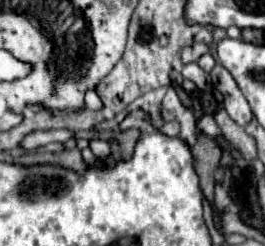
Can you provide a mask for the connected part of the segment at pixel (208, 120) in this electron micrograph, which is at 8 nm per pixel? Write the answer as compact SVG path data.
M205 114L199 120L197 120L196 130L202 131L210 138L216 138L221 136L220 128L214 119L214 116L211 114Z

